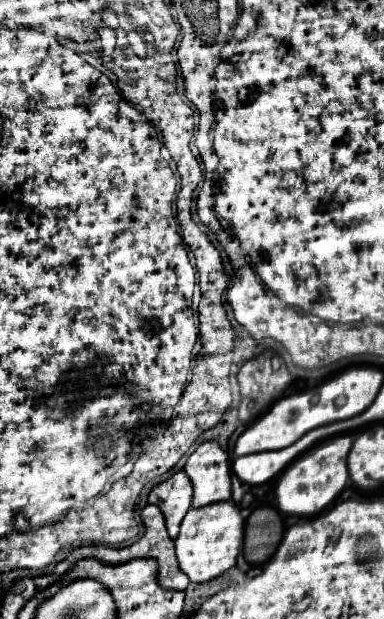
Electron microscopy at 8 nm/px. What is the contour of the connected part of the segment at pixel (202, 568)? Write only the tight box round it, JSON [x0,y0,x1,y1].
[175,501,243,583]

